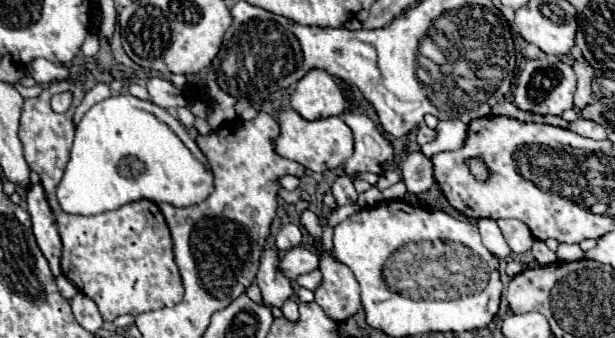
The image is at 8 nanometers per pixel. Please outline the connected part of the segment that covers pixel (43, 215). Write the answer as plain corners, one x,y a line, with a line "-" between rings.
40,184
30,186
26,202
28,202
28,212
30,212
30,218
32,218
32,230
34,230
36,242
40,246
44,258
50,262
54,276
60,276
62,274
62,270
60,270
62,242
60,242
56,220
52,216
52,210
48,206
46,194
44,194

